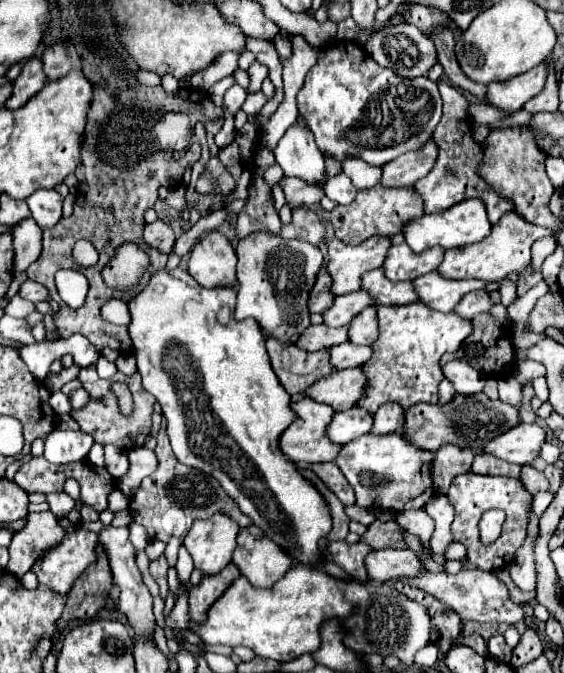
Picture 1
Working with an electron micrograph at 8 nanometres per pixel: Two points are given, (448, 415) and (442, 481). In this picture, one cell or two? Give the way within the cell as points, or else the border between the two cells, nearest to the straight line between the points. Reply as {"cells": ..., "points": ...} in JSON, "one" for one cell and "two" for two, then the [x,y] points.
{"cells":"two","points":[[434,454],[436,451],[438,451],[439,448],[441,448],[443,444],[446,443],[458,444],[462,447],[469,447],[473,452],[476,453]]}

